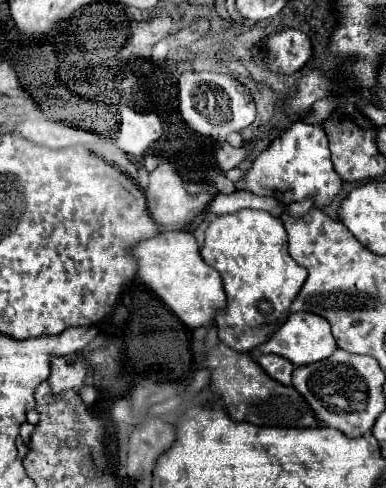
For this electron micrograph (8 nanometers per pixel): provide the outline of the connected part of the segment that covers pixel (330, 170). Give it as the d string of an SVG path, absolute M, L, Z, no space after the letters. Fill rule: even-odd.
M296 120L254 158L250 170L238 182L234 182L234 186L236 190L248 190L258 196L276 198L282 204L304 202L312 198L314 208L322 210L340 194L344 180L334 170L328 136L324 134L322 126Z

